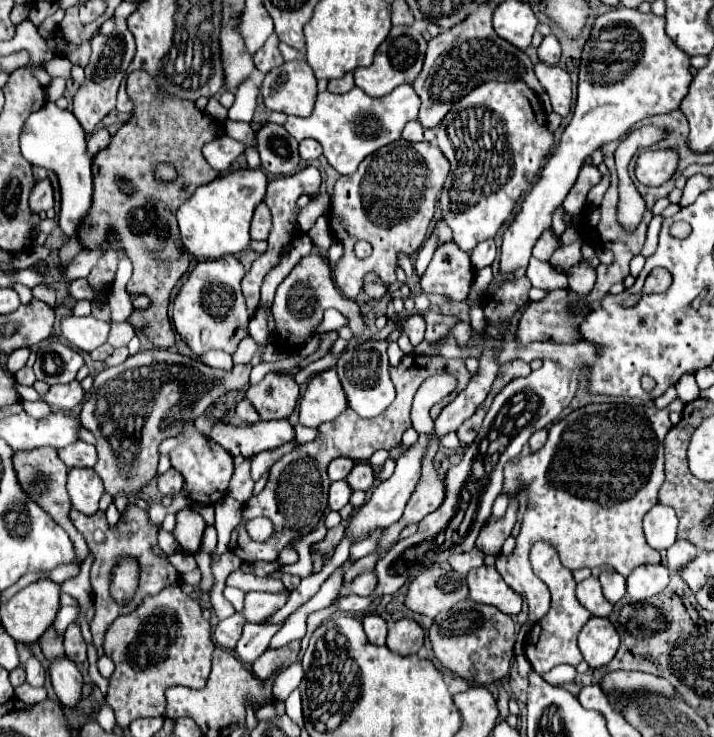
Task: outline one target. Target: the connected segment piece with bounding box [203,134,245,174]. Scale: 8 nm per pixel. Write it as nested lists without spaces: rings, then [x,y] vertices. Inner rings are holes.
[[[223,134],[221,138],[215,138],[203,146],[203,156],[211,164],[213,170],[223,174],[243,150],[245,150],[245,146],[241,142]]]

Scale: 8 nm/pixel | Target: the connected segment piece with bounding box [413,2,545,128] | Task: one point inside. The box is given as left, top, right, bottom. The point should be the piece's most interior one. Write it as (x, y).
(457, 60)

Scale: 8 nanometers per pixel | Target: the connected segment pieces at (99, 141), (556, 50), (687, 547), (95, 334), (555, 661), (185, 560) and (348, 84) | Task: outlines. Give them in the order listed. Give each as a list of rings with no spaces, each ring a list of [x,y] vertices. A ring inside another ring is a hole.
[[[106,128],[98,129],[93,135],[87,139],[87,154],[89,158],[93,160],[95,154],[99,154],[99,150],[103,150],[107,146],[107,142],[110,142],[111,135]]]
[[[551,34],[551,36],[545,36],[541,46],[539,46],[539,60],[545,62],[545,64],[557,64],[561,58],[561,44],[559,40]]]
[[[677,540],[669,550],[667,550],[667,568],[671,574],[677,574],[681,570],[681,566],[687,566],[687,562],[691,562],[691,558],[695,558],[697,550],[691,542],[687,540]]]
[[[63,316],[61,318],[61,334],[63,338],[69,340],[71,346],[83,350],[83,352],[91,352],[95,348],[99,348],[101,344],[105,344],[107,340],[107,332],[109,332],[109,324],[101,322],[93,316]]]
[[[535,542],[535,546],[531,548],[531,554],[529,554],[529,560],[531,560],[533,572],[551,590],[551,608],[549,608],[549,612],[539,622],[533,624],[533,628],[529,630],[529,634],[525,638],[525,656],[531,662],[533,670],[539,676],[543,676],[559,664],[577,666],[583,660],[581,650],[577,648],[577,634],[585,626],[585,622],[591,618],[591,612],[587,612],[579,604],[579,600],[575,598],[573,574],[559,562],[559,552],[555,550],[555,546],[551,546],[549,542]]]
[[[175,552],[175,554],[171,554],[171,556],[167,556],[169,558],[169,562],[179,570],[179,574],[181,572],[191,572],[191,570],[195,570],[197,568],[197,564],[195,564],[195,558],[191,556],[191,554],[183,554],[183,552]]]
[[[345,74],[343,78],[337,78],[337,80],[331,80],[329,82],[329,90],[331,92],[337,92],[337,94],[343,94],[343,92],[349,92],[353,88],[353,74]]]

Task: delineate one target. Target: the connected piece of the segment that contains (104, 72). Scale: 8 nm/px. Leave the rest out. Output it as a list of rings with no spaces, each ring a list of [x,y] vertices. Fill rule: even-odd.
[[[121,2],[119,8],[115,10],[115,18],[117,18],[117,30],[111,36],[93,36],[91,46],[93,46],[93,54],[91,60],[85,68],[85,84],[77,90],[75,100],[73,100],[73,114],[79,120],[79,124],[83,126],[83,130],[87,134],[91,134],[95,130],[95,126],[99,124],[99,120],[111,110],[115,108],[115,96],[117,96],[117,88],[125,76],[127,66],[133,60],[135,54],[135,42],[131,32],[127,30],[127,16],[131,12],[137,10],[141,2]],[[123,12],[123,14],[121,14]]]

